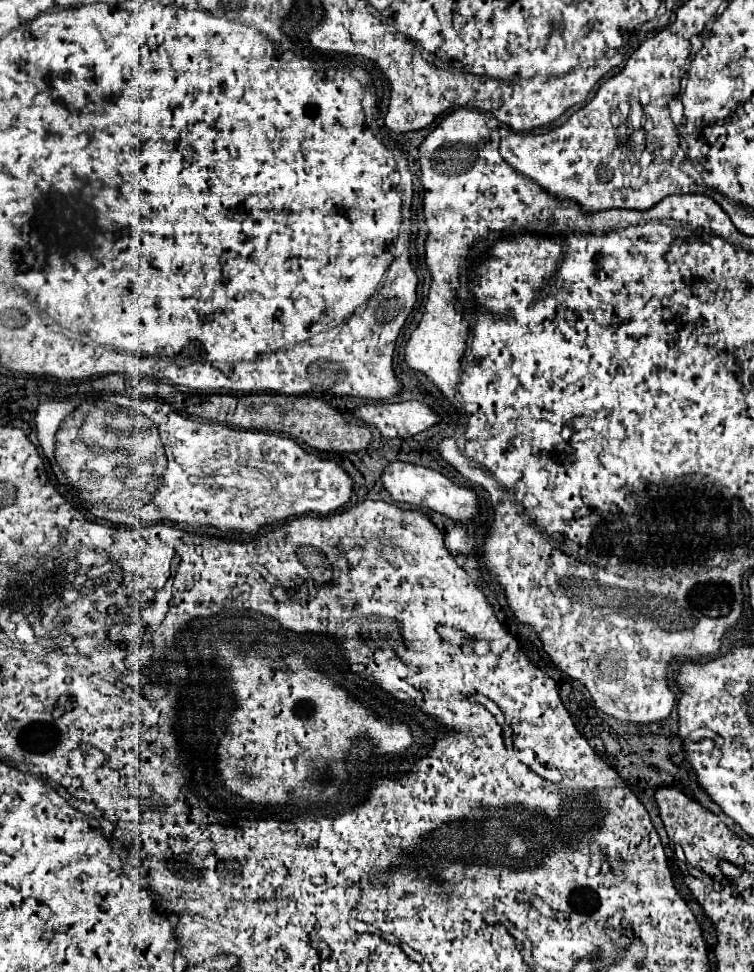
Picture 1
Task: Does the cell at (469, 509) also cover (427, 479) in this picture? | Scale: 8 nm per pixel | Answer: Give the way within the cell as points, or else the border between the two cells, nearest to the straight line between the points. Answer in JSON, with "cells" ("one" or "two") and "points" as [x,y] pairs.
{"cells":"one","points":[[461,514],[442,494]]}

